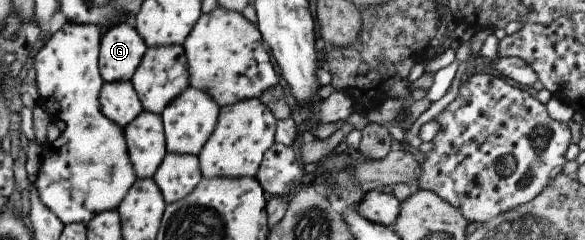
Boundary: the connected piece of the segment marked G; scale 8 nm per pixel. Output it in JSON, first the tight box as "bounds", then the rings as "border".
{"bounds":[97,23,146,81],"border":[[[132,23],[110,26],[99,39],[97,66],[102,81],[129,80],[146,48]]]}

